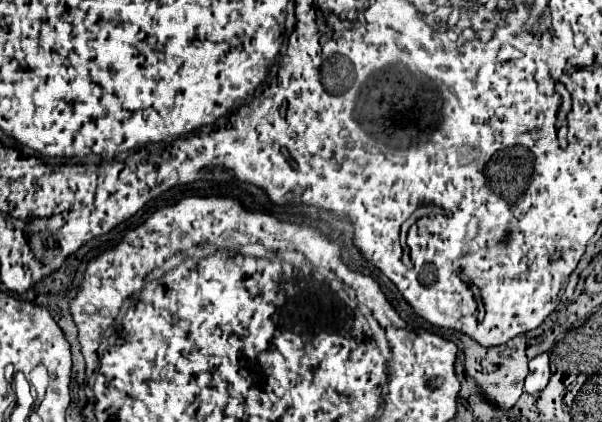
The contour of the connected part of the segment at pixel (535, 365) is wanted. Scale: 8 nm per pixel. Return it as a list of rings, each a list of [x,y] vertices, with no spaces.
[[[539,354],[529,362],[529,374],[525,378],[525,392],[537,394],[545,390],[547,382],[549,382],[549,356]]]

